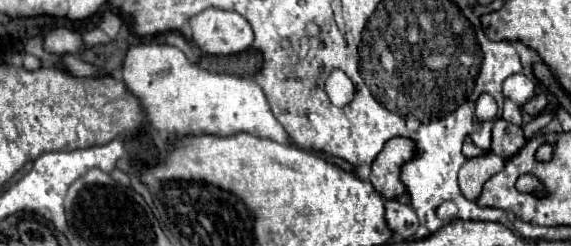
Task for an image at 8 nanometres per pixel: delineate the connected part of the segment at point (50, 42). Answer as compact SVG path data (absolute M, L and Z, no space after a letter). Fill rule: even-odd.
M55 29L51 33L47 33L45 41L43 41L43 47L45 51L53 53L53 55L63 55L63 53L79 53L83 45L83 39L79 33L71 31L71 29Z

